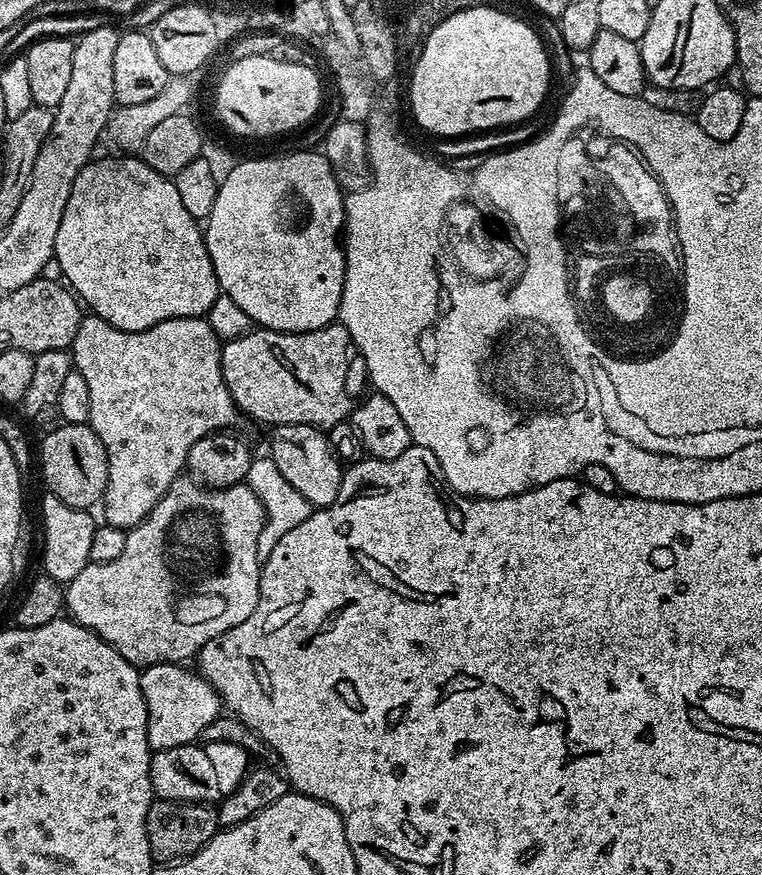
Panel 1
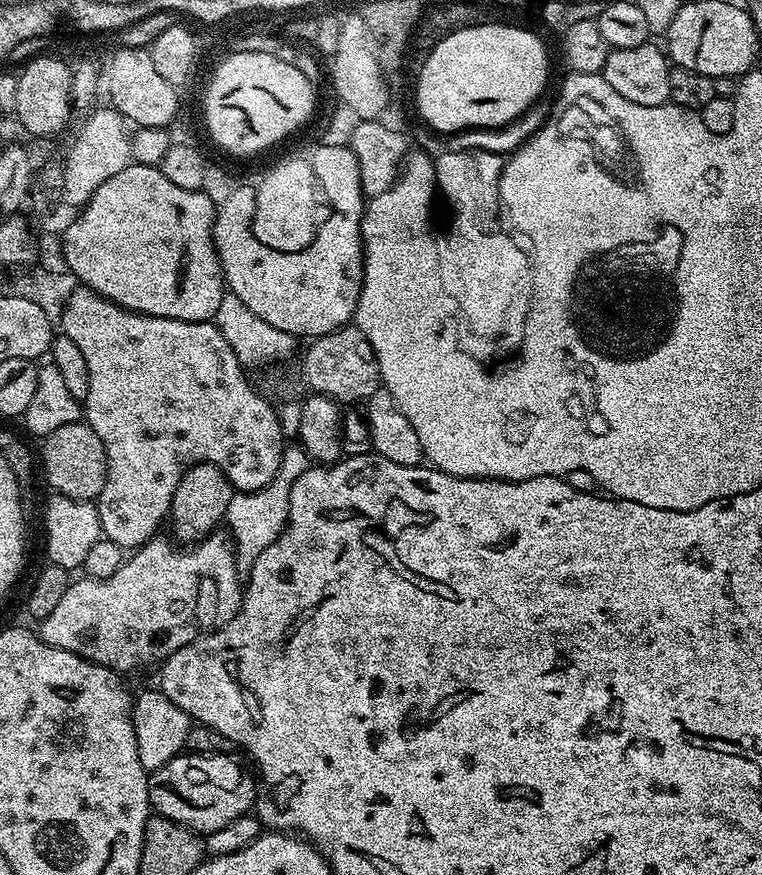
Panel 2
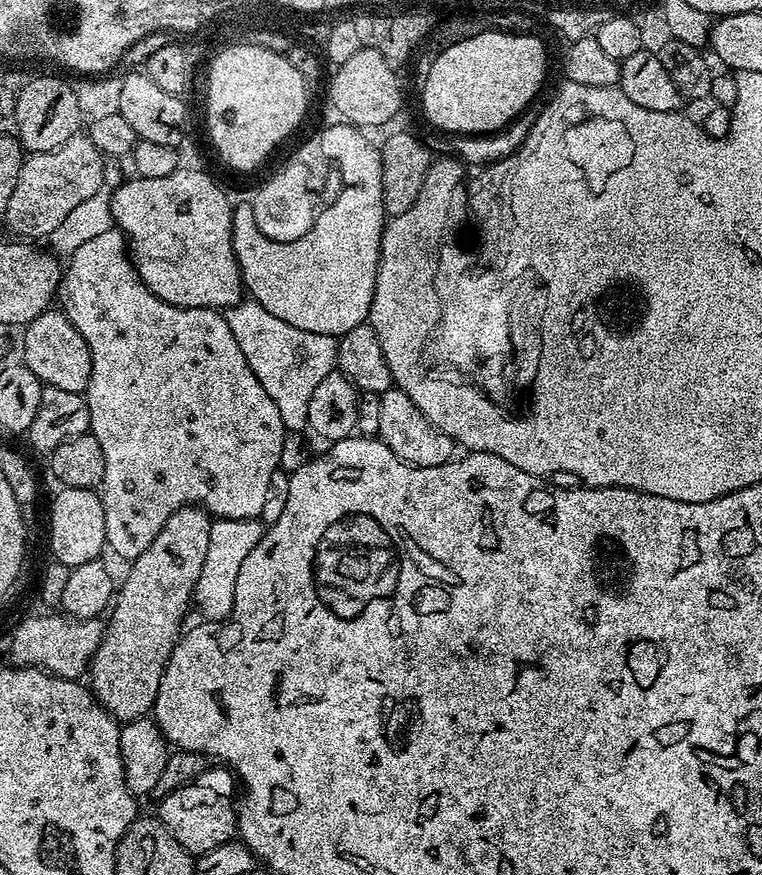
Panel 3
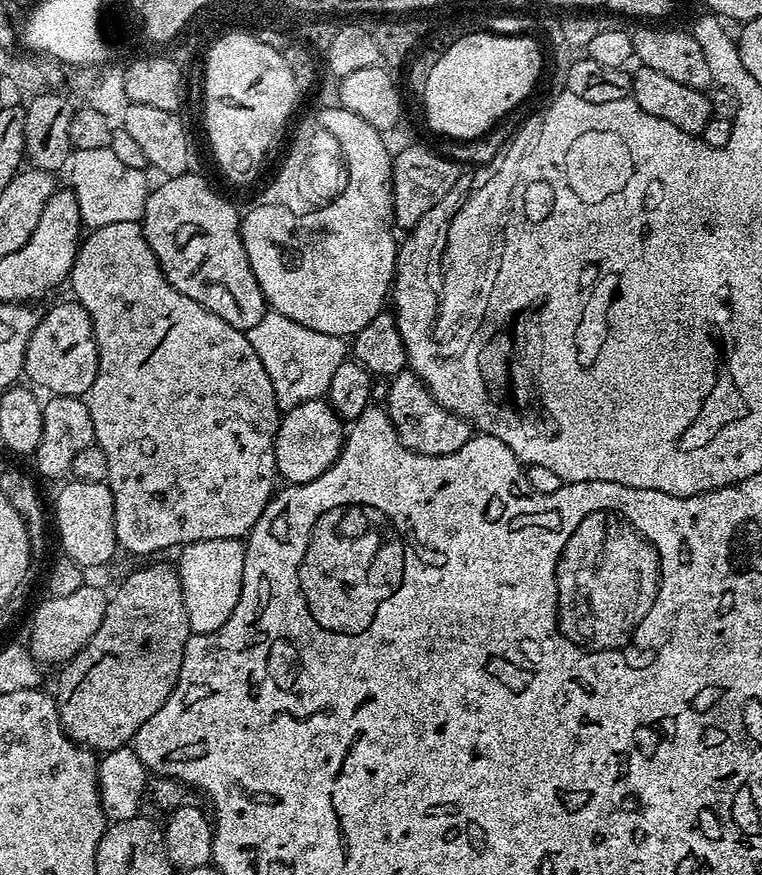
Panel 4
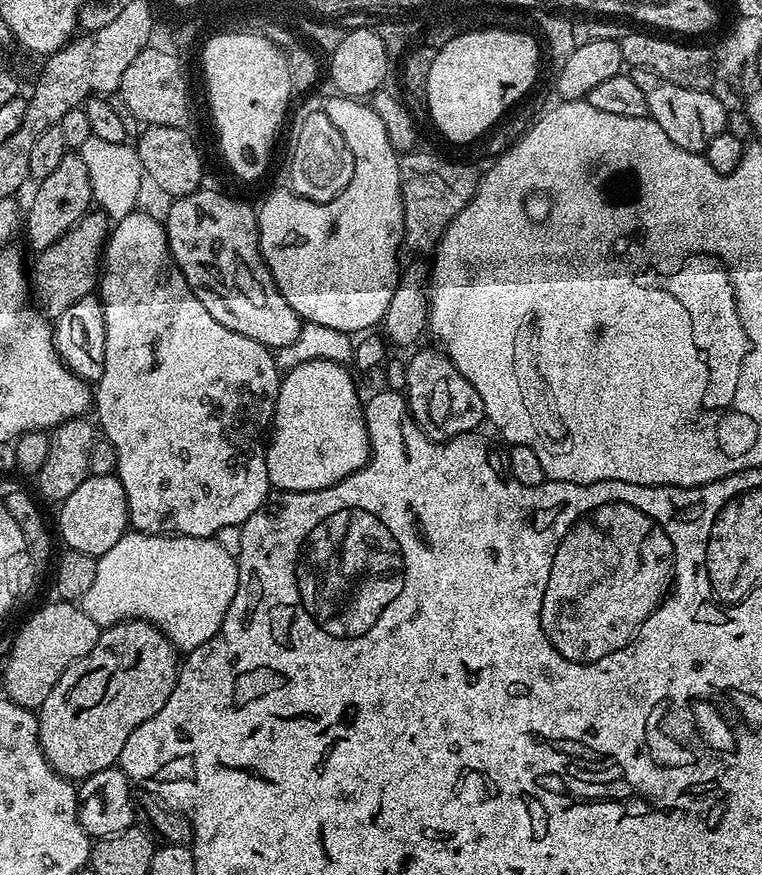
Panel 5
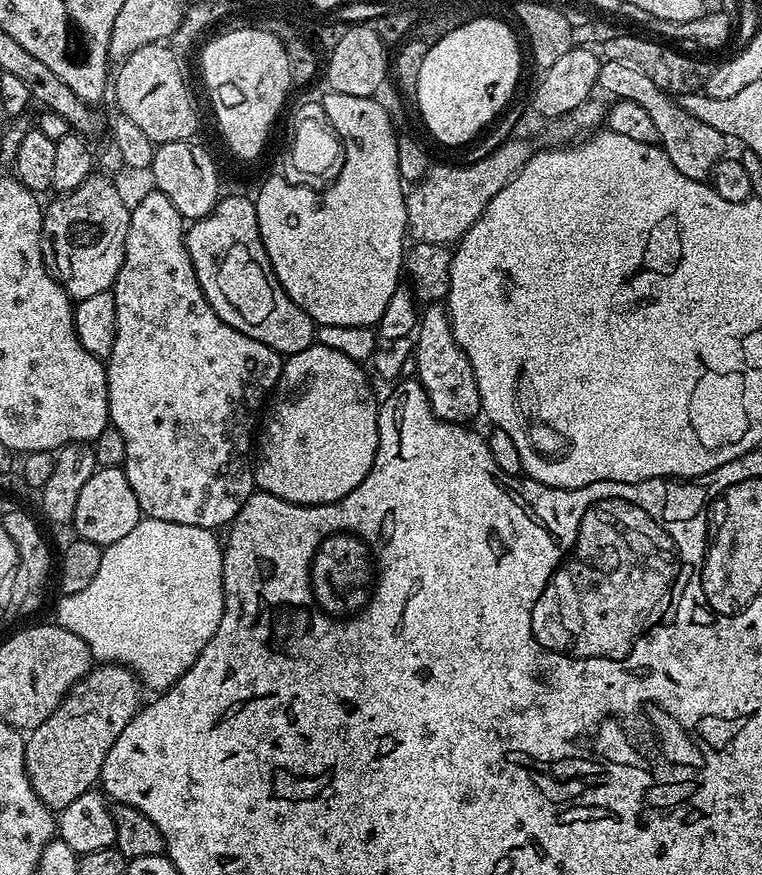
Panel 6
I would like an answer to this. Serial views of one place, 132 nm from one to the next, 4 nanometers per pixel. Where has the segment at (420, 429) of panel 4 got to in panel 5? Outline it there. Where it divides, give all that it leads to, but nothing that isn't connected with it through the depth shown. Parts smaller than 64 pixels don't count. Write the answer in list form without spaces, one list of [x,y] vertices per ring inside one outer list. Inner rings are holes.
[[[421,347],[419,350],[421,352],[413,351],[411,355],[412,357],[407,357],[406,363],[408,365],[408,369],[406,370],[406,386],[404,387],[404,392],[406,393],[406,399],[408,401],[408,413],[414,418],[414,422],[419,426],[420,429],[423,430],[427,436],[432,440],[449,440],[450,438],[454,438],[455,436],[461,436],[462,434],[466,434],[467,432],[475,432],[481,426],[480,423],[485,423],[486,417],[484,415],[484,407],[482,406],[482,398],[478,398],[478,390],[474,390],[474,386],[470,386],[470,382],[466,382],[466,378],[462,378],[462,374],[458,369],[454,366],[454,362],[450,362],[450,358],[447,354],[444,353],[443,350],[437,350],[435,347],[432,348],[424,348]]]

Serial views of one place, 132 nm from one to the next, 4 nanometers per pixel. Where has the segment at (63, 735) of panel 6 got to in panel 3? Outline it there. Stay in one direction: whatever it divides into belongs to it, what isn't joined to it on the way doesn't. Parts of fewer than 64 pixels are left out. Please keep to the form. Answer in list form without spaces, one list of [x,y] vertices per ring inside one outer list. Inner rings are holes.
[[[199,506],[178,509],[166,520],[166,526],[158,530],[158,538],[154,538],[154,542],[150,542],[150,546],[146,546],[146,550],[142,550],[142,554],[138,554],[138,558],[127,565],[128,573],[121,584],[119,581],[118,591],[110,608],[112,621],[107,621],[104,637],[90,665],[92,695],[117,722],[143,720],[156,707],[162,674],[182,635],[185,627],[184,615],[188,612],[188,604],[190,608],[193,603],[196,583],[202,574],[202,565],[206,562],[212,522],[213,517]]]

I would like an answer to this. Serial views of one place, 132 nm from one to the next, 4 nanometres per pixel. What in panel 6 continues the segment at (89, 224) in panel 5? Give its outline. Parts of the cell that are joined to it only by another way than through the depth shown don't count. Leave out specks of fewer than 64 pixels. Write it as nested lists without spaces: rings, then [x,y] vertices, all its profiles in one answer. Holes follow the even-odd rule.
[[[93,174],[74,190],[55,197],[52,205],[43,209],[44,221],[40,245],[44,264],[48,273],[54,277],[73,301],[90,298],[93,294],[109,291],[118,278],[122,258],[126,254],[126,234],[130,230],[130,209],[122,202],[116,189],[116,181],[108,174]]]

